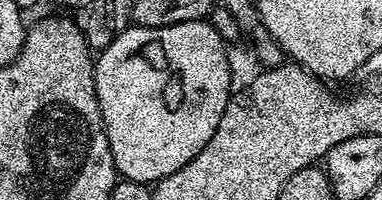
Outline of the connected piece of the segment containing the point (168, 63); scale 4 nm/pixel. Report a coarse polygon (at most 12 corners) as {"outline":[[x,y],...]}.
{"outline":[[211,21],[135,24],[95,59],[116,173],[155,184],[234,93]]}

